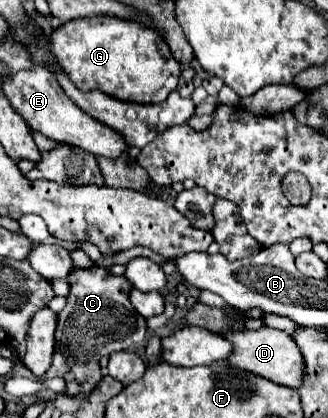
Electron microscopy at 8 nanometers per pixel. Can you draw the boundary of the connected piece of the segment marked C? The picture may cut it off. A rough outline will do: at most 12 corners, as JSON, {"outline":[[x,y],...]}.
{"outline":[[73,269],[47,377],[91,393],[99,359],[145,341],[131,283]]}

